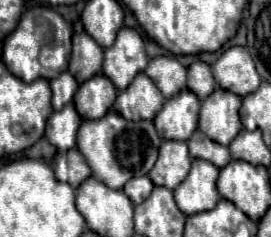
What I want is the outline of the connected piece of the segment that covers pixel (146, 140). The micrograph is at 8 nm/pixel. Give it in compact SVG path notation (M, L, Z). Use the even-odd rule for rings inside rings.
M110 111L102 119L82 121L76 135L76 145L90 165L92 177L100 179L112 189L122 189L128 179L136 175L146 175L154 167L160 137L156 135L152 121L126 121L116 111Z

